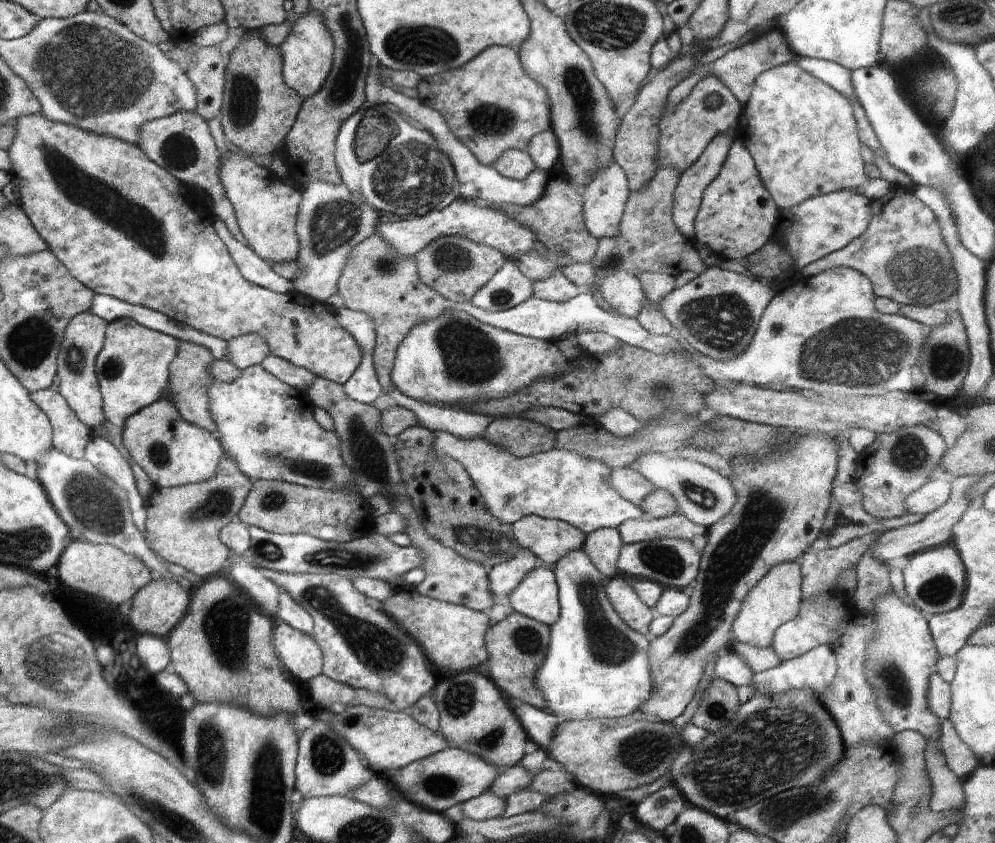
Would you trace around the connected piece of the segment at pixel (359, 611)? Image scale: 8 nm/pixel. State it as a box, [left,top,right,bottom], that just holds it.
[263,569,438,712]

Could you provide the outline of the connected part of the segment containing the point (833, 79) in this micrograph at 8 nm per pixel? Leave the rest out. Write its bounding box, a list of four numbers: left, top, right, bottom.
[792,57,857,101]

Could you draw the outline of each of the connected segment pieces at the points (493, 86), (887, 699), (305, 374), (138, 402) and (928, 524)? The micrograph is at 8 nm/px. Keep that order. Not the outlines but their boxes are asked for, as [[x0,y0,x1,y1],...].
[[417,46,551,166],[867,592,942,742],[258,354,316,390],[95,318,178,429],[874,476,978,560]]

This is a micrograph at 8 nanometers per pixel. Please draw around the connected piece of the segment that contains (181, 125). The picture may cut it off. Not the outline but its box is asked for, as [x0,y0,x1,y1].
[135,112,246,242]

